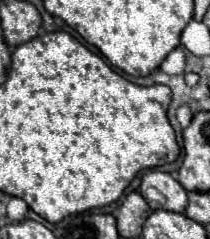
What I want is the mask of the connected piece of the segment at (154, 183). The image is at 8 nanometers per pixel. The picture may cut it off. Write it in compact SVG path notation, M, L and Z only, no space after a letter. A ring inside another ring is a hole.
M147 170L141 182L141 192L145 192L147 188L157 188L165 196L165 204L161 206L163 210L185 212L187 190L175 178L171 178L171 174L161 170Z

